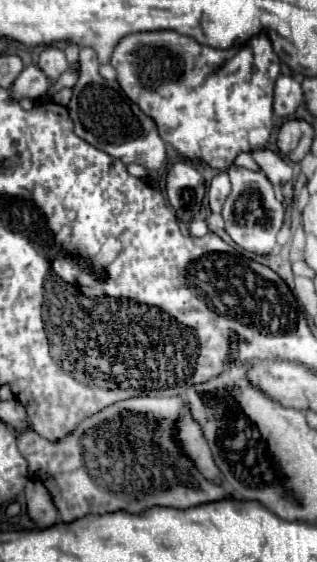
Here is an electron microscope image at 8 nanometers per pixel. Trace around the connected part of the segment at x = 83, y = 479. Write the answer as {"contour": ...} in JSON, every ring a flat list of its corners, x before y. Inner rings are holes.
{"contour":[[134,397,114,403,84,419,74,433,56,443,36,435,34,429,18,433,18,449,28,461,30,475,42,479,42,483,52,493,52,499,62,513,62,521,74,521,76,517,84,517,88,513,108,513,118,509,140,513,142,509,156,505,188,509,224,499,228,495,226,489,206,481,194,463,182,453,180,443,172,441,172,433,176,431,174,425,182,409,182,397]]}

